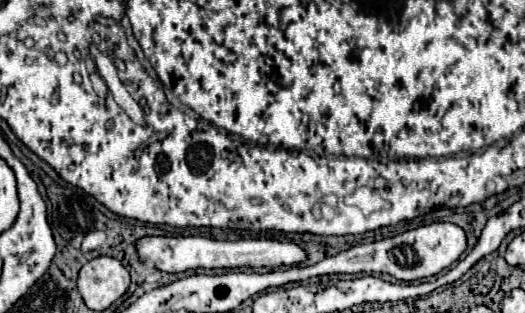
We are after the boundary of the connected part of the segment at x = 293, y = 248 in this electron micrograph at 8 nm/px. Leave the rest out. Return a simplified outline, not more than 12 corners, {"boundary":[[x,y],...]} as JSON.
{"boundary":[[141,238],[137,252],[163,272],[299,264],[293,242]]}

